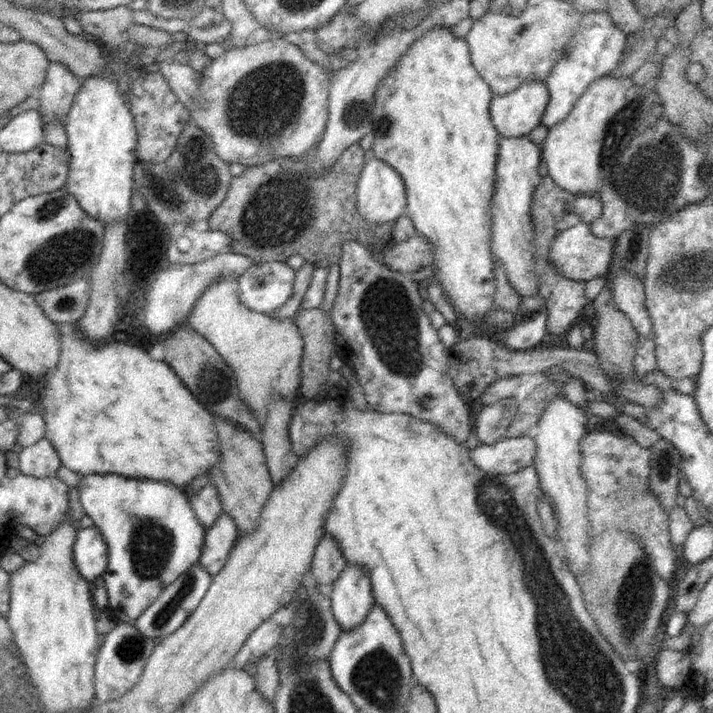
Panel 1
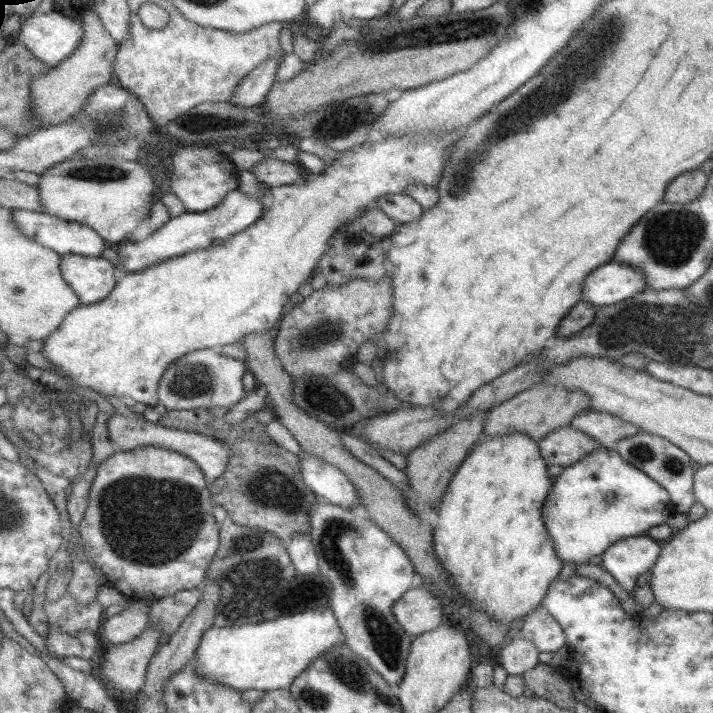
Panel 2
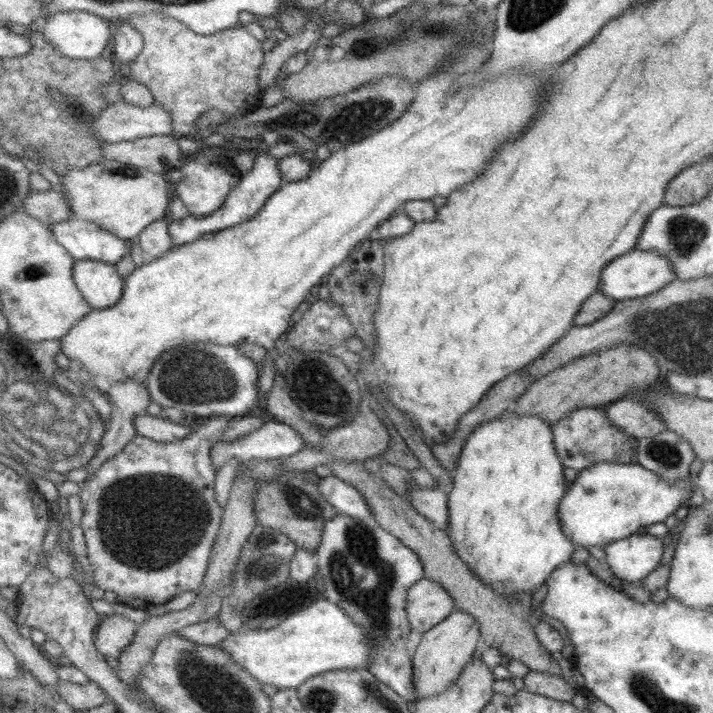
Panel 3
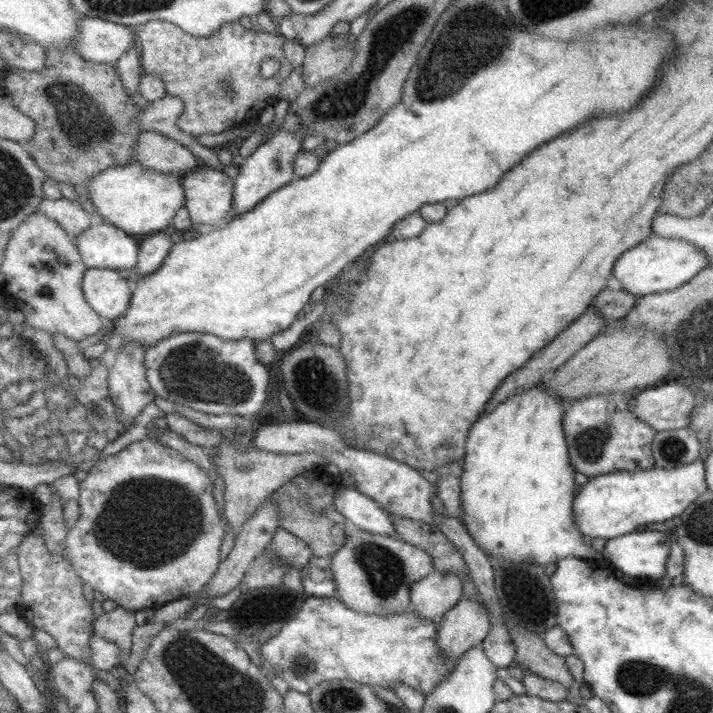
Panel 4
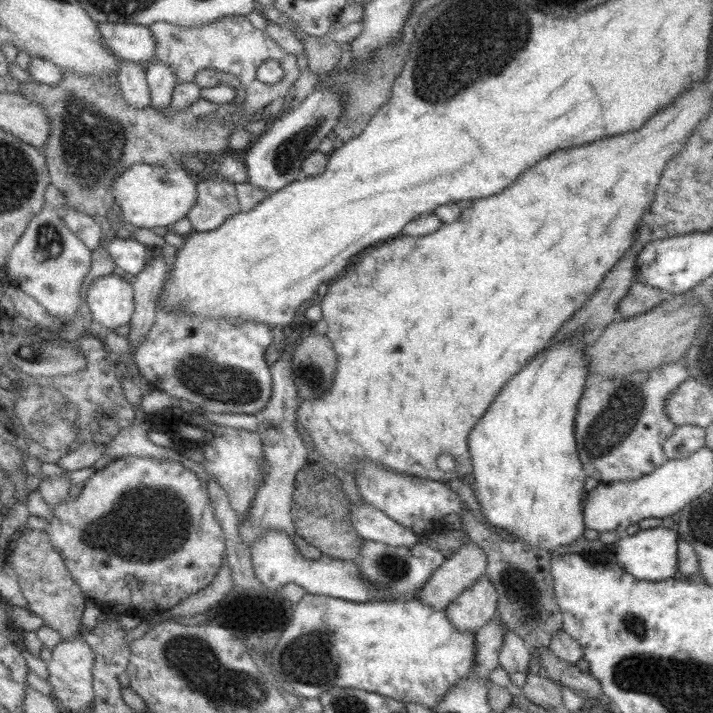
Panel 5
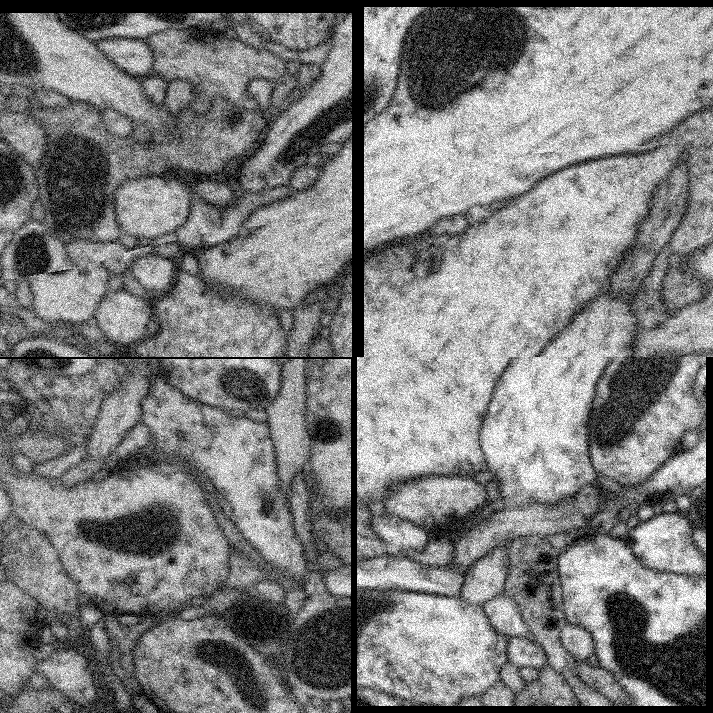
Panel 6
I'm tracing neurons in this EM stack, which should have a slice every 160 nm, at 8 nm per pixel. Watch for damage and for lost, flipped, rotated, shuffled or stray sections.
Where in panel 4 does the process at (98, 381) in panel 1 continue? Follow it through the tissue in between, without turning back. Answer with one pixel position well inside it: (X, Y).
(517, 488)

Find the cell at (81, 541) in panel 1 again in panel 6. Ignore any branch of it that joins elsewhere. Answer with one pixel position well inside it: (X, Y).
(665, 544)

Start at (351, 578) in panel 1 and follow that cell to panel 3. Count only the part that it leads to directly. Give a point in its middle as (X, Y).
(635, 275)

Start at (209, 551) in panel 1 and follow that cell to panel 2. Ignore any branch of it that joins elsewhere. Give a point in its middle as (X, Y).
(607, 430)

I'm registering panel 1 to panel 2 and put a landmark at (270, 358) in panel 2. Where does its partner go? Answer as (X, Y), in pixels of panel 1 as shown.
(380, 273)

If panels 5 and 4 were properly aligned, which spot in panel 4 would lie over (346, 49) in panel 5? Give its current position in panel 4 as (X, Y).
(346, 49)

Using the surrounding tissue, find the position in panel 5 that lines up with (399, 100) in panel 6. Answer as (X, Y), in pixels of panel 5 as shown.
(404, 92)

